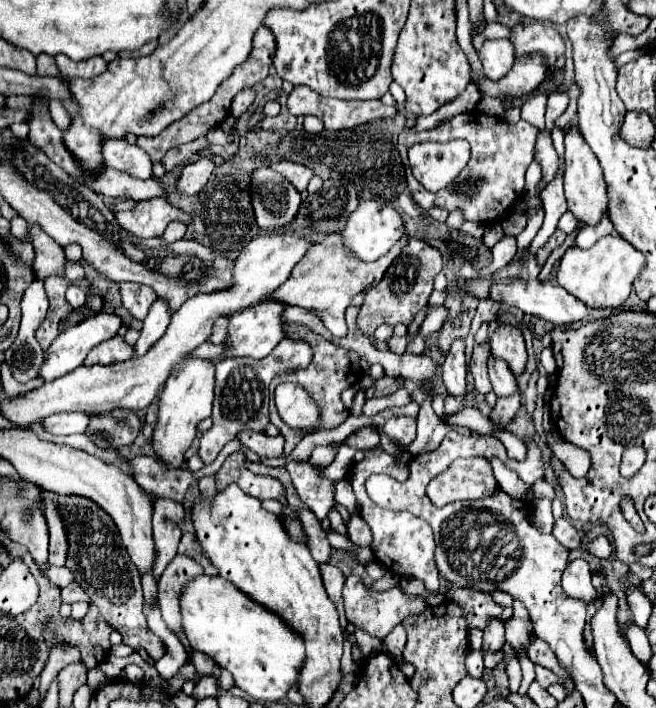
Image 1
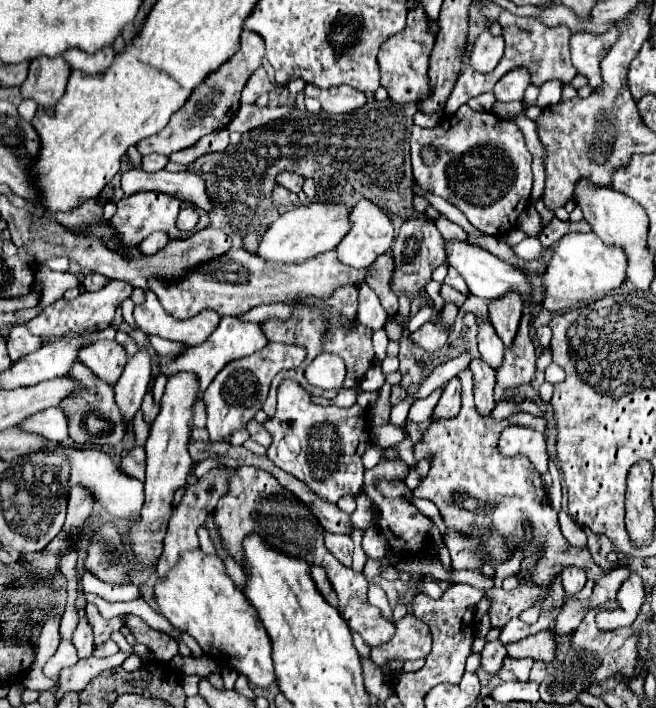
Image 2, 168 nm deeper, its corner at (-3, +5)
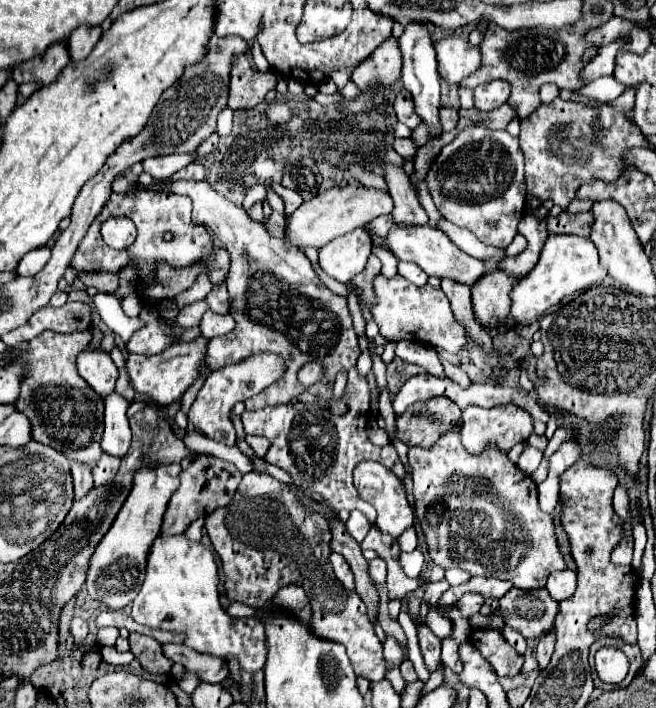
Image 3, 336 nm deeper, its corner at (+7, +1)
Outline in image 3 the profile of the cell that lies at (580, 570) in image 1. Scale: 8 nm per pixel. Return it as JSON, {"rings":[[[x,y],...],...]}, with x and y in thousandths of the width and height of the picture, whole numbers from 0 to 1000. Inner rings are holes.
{"rings":[[[863,804],[863,806],[845,806],[845,809],[838,809],[832,832],[835,832],[838,843],[845,849],[851,849],[851,852],[866,846],[878,835],[878,806]]]}

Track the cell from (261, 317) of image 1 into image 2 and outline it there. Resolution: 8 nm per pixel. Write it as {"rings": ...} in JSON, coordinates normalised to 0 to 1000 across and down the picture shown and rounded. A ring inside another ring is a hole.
{"rings":[[[338,448],[335,459],[326,465],[326,470],[305,487],[299,490],[287,490],[284,496],[277,496],[274,501],[268,501],[265,507],[241,507],[241,518],[244,527],[253,532],[268,530],[271,524],[290,524],[302,532],[302,555],[308,558],[314,552],[314,547],[323,541],[323,535],[354,510],[369,507],[375,501],[384,501],[387,496],[396,496],[402,487],[409,484],[409,479],[402,479],[402,470],[396,468],[396,456],[372,456],[360,448]]]}

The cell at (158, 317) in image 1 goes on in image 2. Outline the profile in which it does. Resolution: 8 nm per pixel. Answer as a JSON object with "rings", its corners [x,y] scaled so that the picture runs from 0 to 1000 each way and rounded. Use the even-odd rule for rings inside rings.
{"rings":[[[216,493],[195,507],[186,532],[174,544],[174,564],[192,603],[198,603],[204,586],[210,583],[226,541],[229,541],[229,501],[223,493]]]}

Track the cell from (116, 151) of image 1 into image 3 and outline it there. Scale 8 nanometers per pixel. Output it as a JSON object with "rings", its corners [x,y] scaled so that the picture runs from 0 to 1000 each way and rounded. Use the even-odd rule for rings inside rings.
{"rings":[[[293,216],[287,219],[253,219],[253,222],[232,222],[232,225],[220,225],[216,236],[226,247],[232,247],[235,253],[256,253],[265,247],[265,242],[284,236],[287,230],[293,230],[296,222]]]}

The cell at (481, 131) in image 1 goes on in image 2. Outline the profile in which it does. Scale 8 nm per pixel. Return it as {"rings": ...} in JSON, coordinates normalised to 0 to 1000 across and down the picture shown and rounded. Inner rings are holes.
{"rings":[[[704,148],[689,165],[677,165],[665,179],[643,182],[637,177],[628,179],[625,194],[625,219],[628,219],[628,239],[634,258],[662,275],[671,275],[683,284],[689,284],[692,292],[698,292],[710,309],[735,329],[741,332],[768,332],[790,318],[790,298],[787,290],[796,284],[805,284],[811,270],[811,216],[802,210],[799,191],[793,179],[784,171],[771,171],[756,165],[753,160],[726,160],[713,148]],[[643,208],[665,208],[668,210],[668,227],[659,233],[643,230],[640,213]]]}

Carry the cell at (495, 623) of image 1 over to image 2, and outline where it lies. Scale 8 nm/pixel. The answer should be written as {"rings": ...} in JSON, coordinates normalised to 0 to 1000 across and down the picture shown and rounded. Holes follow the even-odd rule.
{"rings":[[[756,903],[756,905],[747,905],[741,908],[738,919],[735,919],[735,945],[747,953],[759,953],[759,948],[765,945],[768,939],[768,931],[771,931],[771,914]]]}

